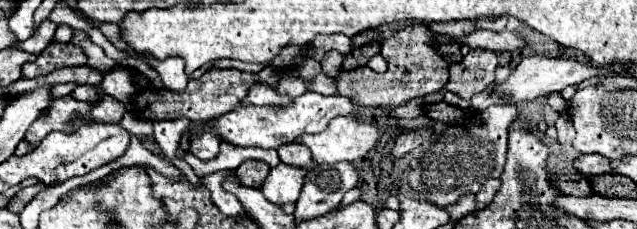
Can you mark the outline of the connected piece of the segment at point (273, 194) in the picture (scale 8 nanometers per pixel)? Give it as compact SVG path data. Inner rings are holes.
M280 163L266 177L266 181L262 185L262 193L268 201L272 201L276 205L294 203L302 191L304 175L306 175L304 167L292 167L292 165Z

